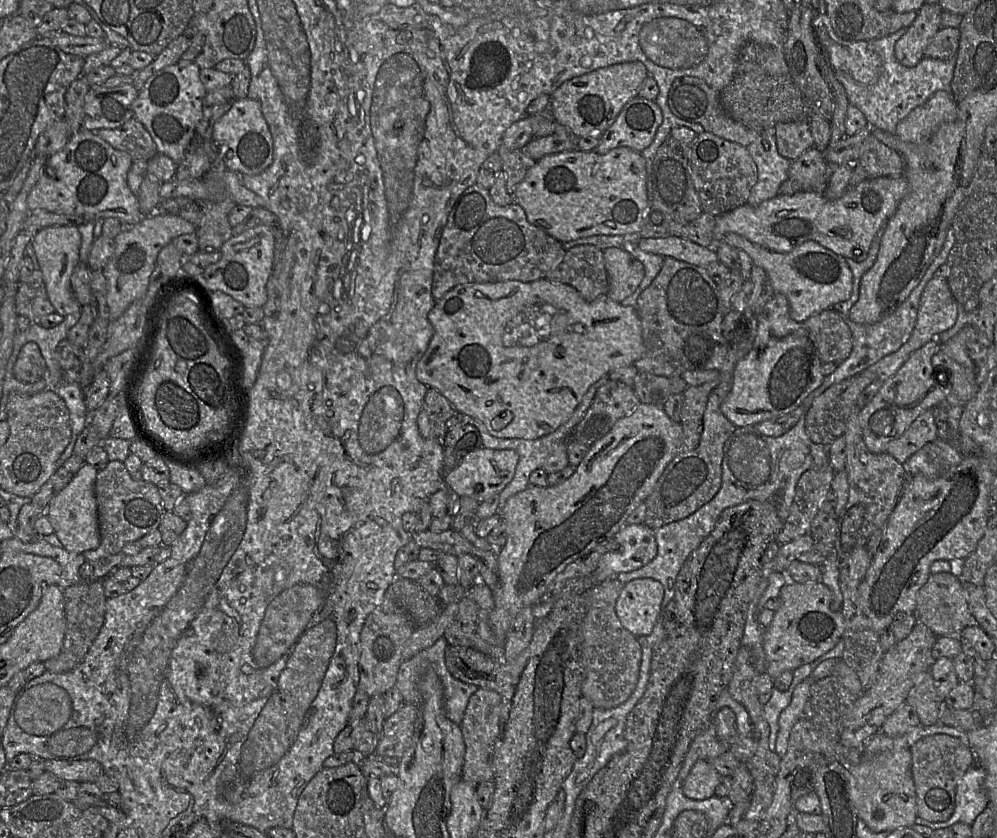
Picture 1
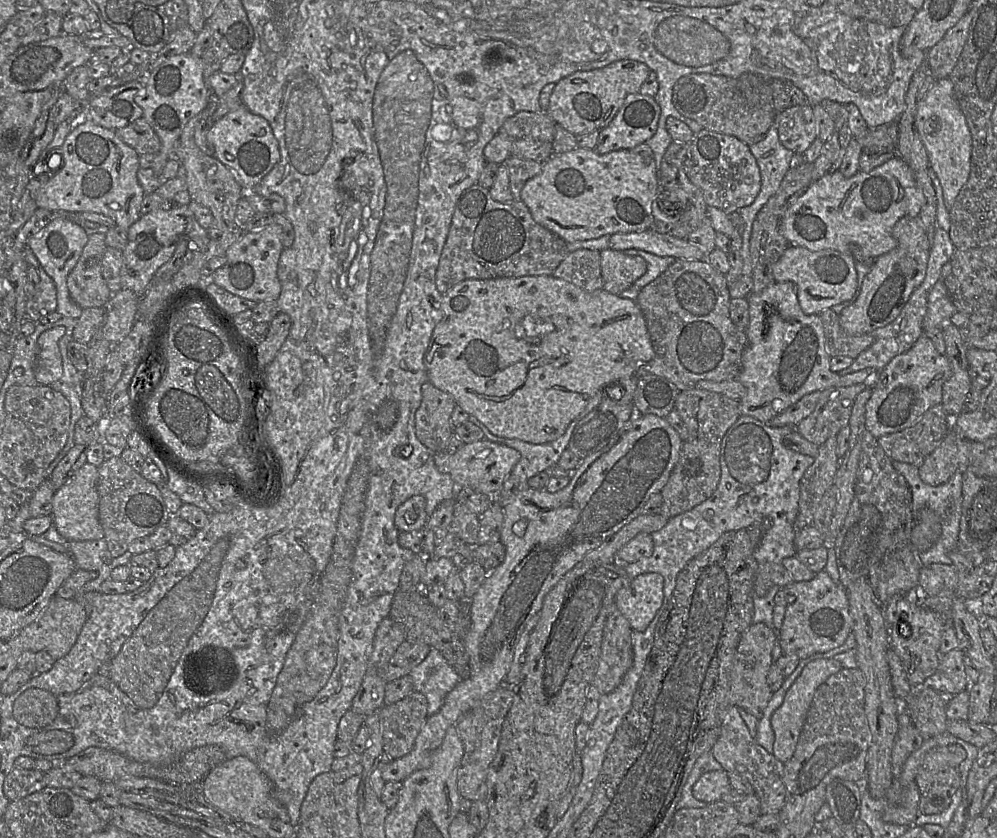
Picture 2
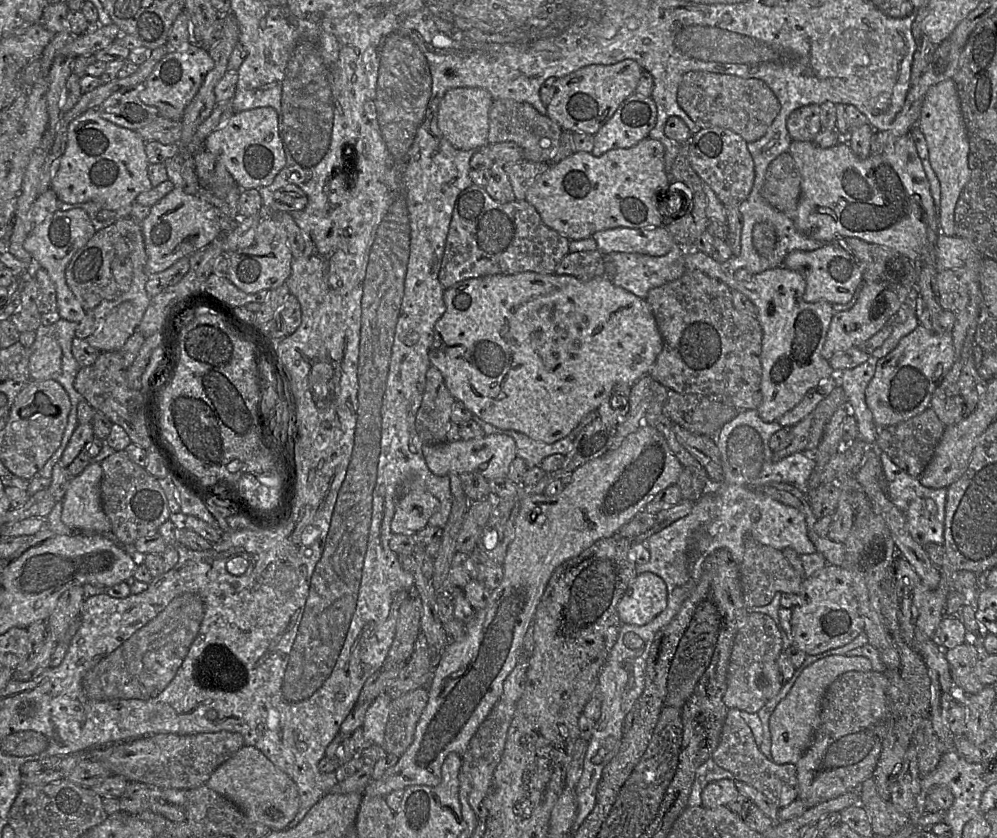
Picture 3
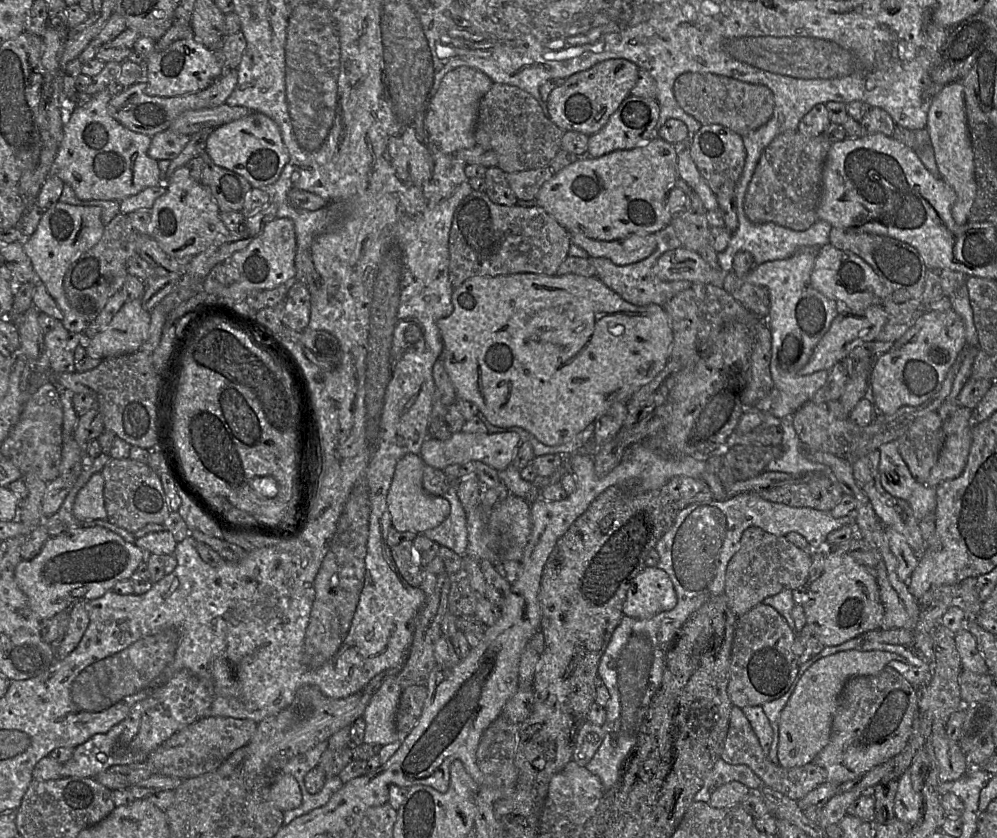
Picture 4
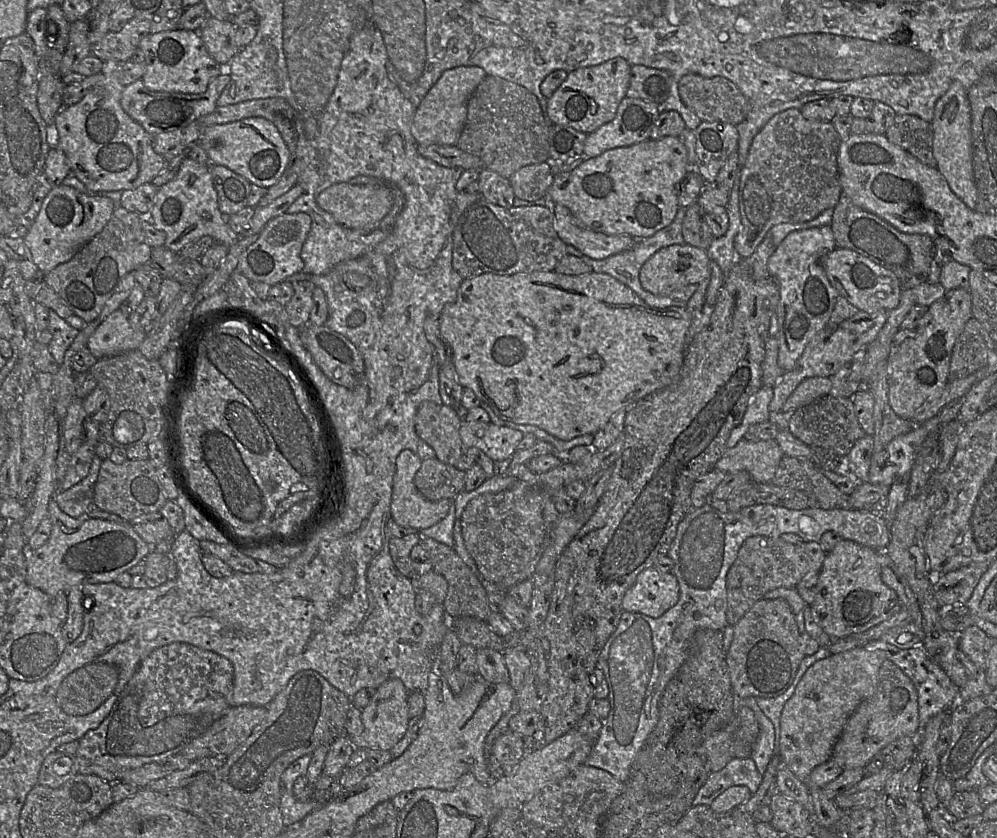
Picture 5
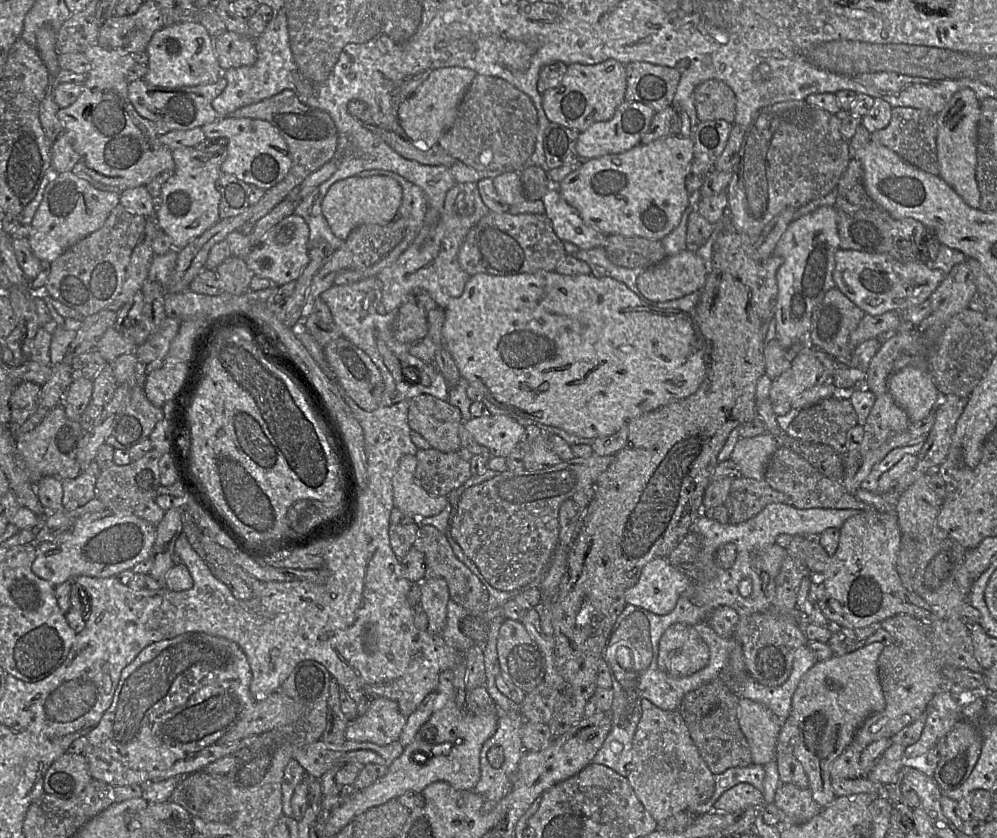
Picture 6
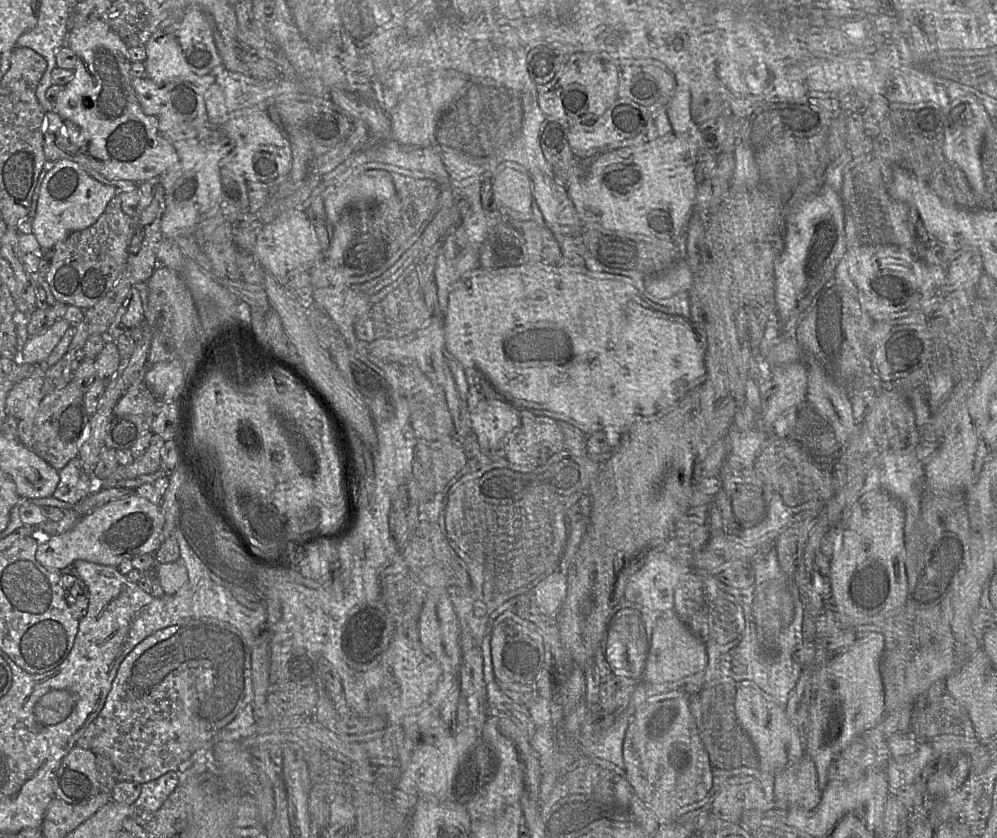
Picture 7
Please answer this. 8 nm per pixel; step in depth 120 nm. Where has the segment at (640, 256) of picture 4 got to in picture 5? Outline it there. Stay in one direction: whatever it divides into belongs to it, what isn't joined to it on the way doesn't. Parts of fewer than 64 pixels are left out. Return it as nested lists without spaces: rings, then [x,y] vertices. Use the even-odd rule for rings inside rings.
[[[553,204],[554,228],[567,245],[580,250],[584,255],[601,260],[631,249],[637,242],[629,235],[607,235],[595,232],[580,224],[571,211],[560,204]]]

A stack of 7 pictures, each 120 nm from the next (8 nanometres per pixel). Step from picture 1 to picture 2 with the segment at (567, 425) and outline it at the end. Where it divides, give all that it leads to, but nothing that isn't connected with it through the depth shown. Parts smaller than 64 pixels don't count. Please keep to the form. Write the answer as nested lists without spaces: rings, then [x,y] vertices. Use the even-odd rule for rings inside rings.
[[[599,390],[559,438],[544,444],[532,444],[518,438],[496,436],[476,417],[469,415],[469,420],[471,422],[476,420],[482,425],[485,429],[485,431],[482,431],[485,439],[504,444],[519,451],[521,456],[514,466],[512,473],[518,477],[521,486],[524,488],[527,487],[526,484],[529,478],[541,471],[549,471],[557,465],[561,454],[568,448],[568,443],[576,424],[589,412],[589,410],[593,410],[600,403],[601,399],[602,394]]]

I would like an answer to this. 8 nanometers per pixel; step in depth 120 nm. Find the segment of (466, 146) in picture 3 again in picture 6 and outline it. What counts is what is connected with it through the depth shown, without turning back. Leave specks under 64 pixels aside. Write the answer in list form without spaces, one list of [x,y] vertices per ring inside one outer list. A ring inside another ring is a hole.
[[[446,67],[432,71],[427,79],[399,105],[399,125],[406,137],[418,147],[432,147],[438,144],[439,139],[453,125],[459,104],[476,75],[475,71],[464,67]]]

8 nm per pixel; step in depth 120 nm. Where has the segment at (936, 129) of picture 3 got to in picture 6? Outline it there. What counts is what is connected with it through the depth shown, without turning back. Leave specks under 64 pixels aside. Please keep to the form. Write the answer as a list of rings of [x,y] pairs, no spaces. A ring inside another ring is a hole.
[[[968,88],[956,92],[937,114],[937,158],[939,177],[945,181],[972,208],[980,207],[980,191],[976,181],[977,130],[980,119],[980,101]]]

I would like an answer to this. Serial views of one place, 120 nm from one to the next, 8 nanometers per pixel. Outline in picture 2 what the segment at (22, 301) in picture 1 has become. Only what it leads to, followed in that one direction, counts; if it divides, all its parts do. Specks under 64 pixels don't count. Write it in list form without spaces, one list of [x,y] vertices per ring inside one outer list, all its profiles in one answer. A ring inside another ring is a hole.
[[[42,267],[38,268],[37,272],[39,275],[37,292],[25,305],[25,314],[34,323],[38,323],[42,317],[56,311],[57,308],[56,287],[53,280]]]

